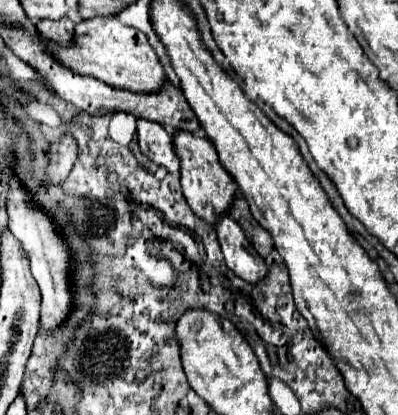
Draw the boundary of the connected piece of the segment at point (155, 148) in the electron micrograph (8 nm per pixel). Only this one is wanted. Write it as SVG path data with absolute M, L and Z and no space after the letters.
M138 121L138 143L142 153L160 167L166 167L170 173L180 169L180 159L174 151L172 135L154 121Z

